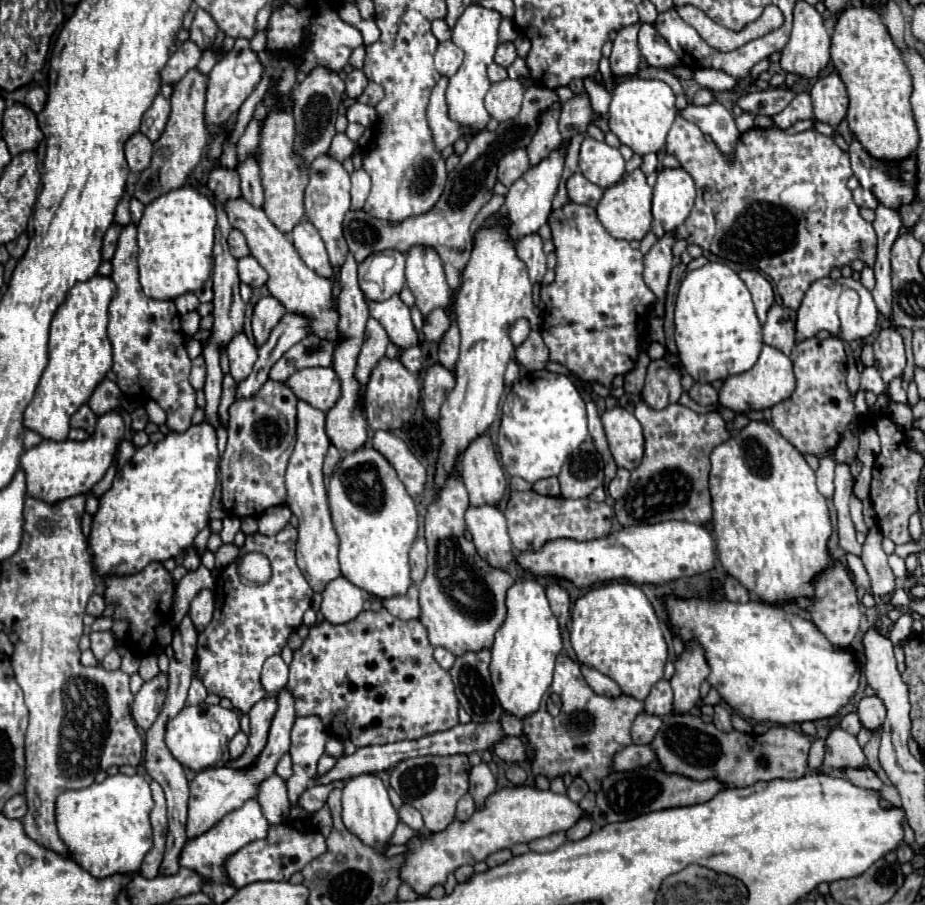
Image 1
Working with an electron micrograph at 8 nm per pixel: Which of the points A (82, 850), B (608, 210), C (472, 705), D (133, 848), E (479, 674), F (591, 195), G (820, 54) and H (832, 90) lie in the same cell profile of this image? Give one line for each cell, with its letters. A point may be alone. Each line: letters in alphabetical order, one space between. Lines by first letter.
A D
B
C E
F
G
H

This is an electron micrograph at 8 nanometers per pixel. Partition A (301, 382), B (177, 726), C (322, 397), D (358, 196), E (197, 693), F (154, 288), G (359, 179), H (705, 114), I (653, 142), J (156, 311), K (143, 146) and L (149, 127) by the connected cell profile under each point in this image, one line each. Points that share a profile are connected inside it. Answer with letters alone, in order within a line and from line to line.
A C
B
D G
E
F
H
I
J
K
L

